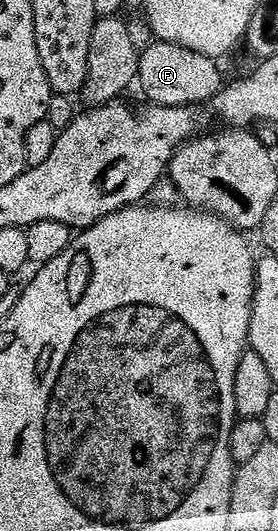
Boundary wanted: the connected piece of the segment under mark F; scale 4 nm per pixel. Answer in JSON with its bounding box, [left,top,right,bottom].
[137,41,223,107]

